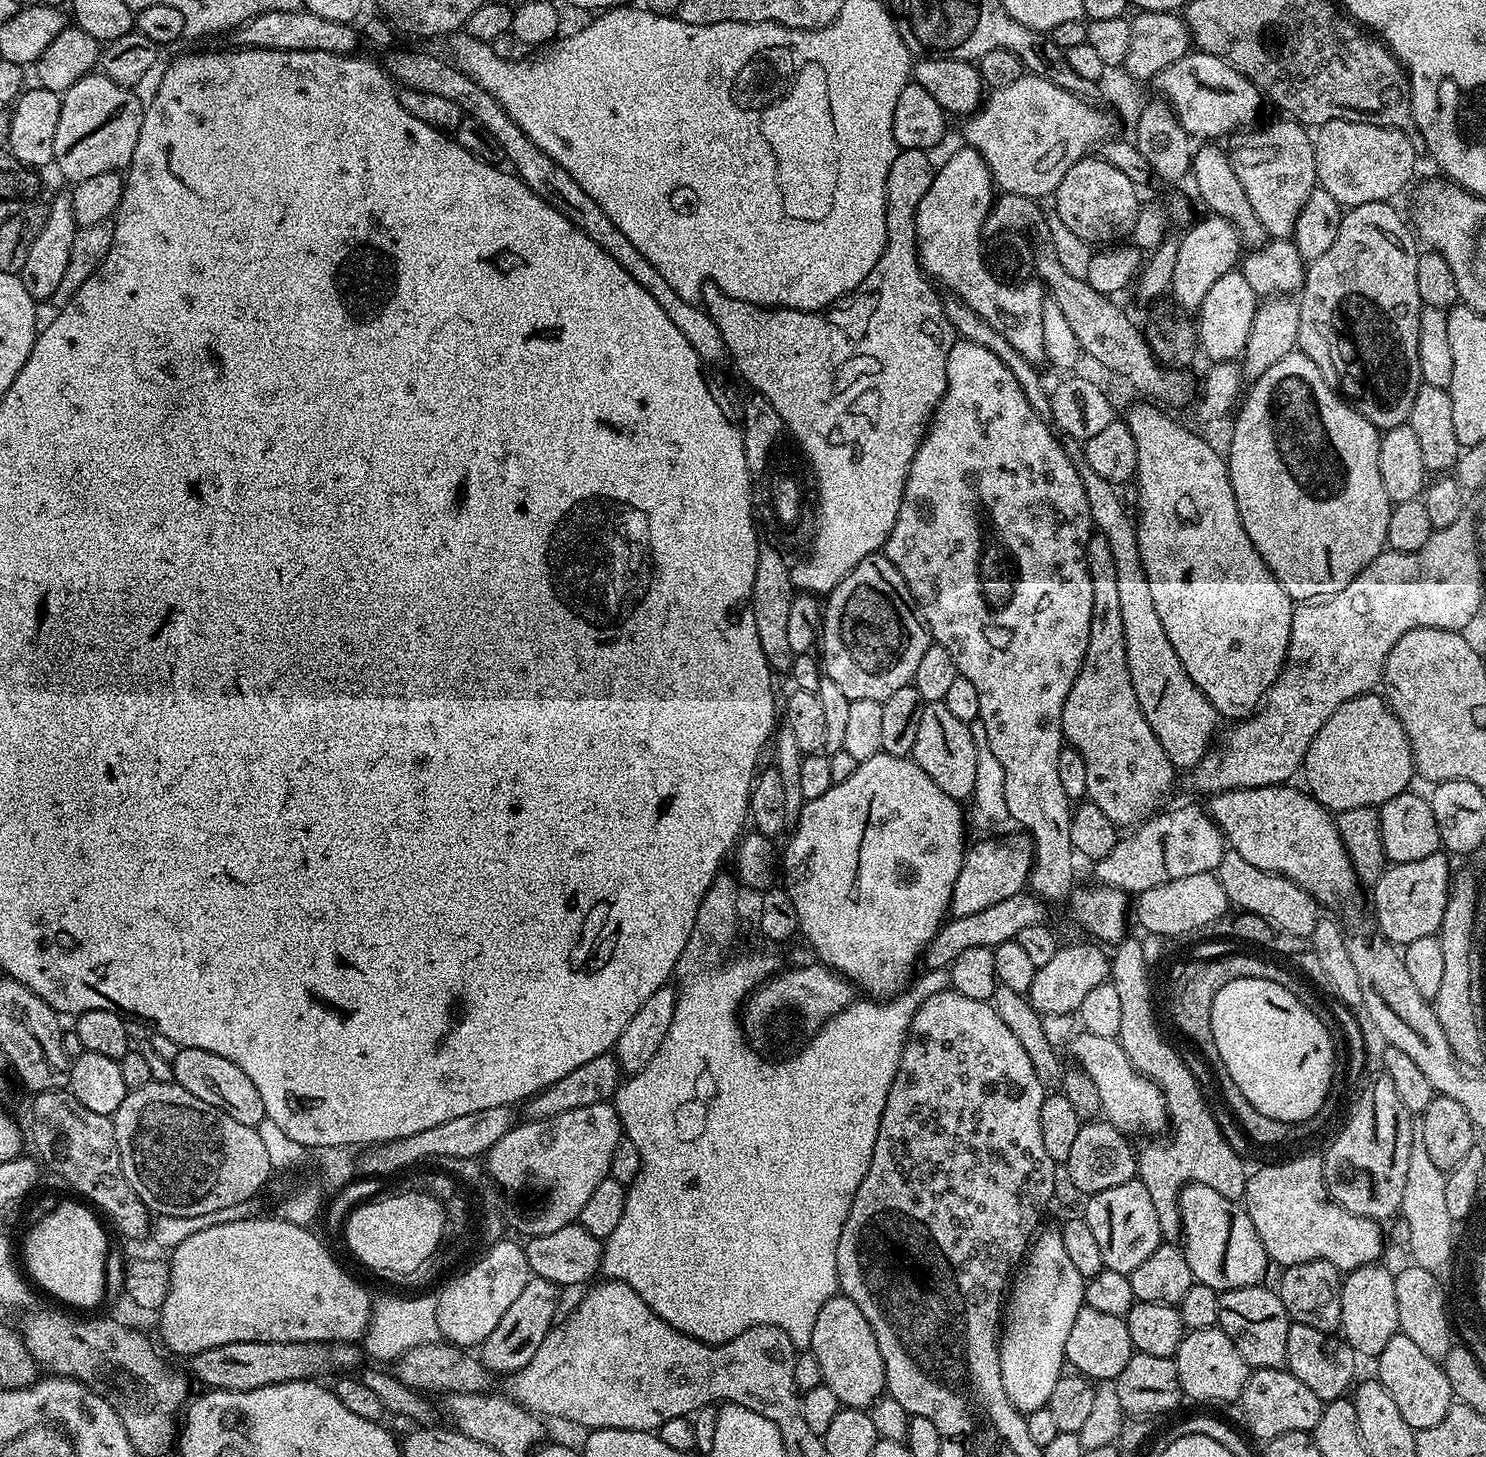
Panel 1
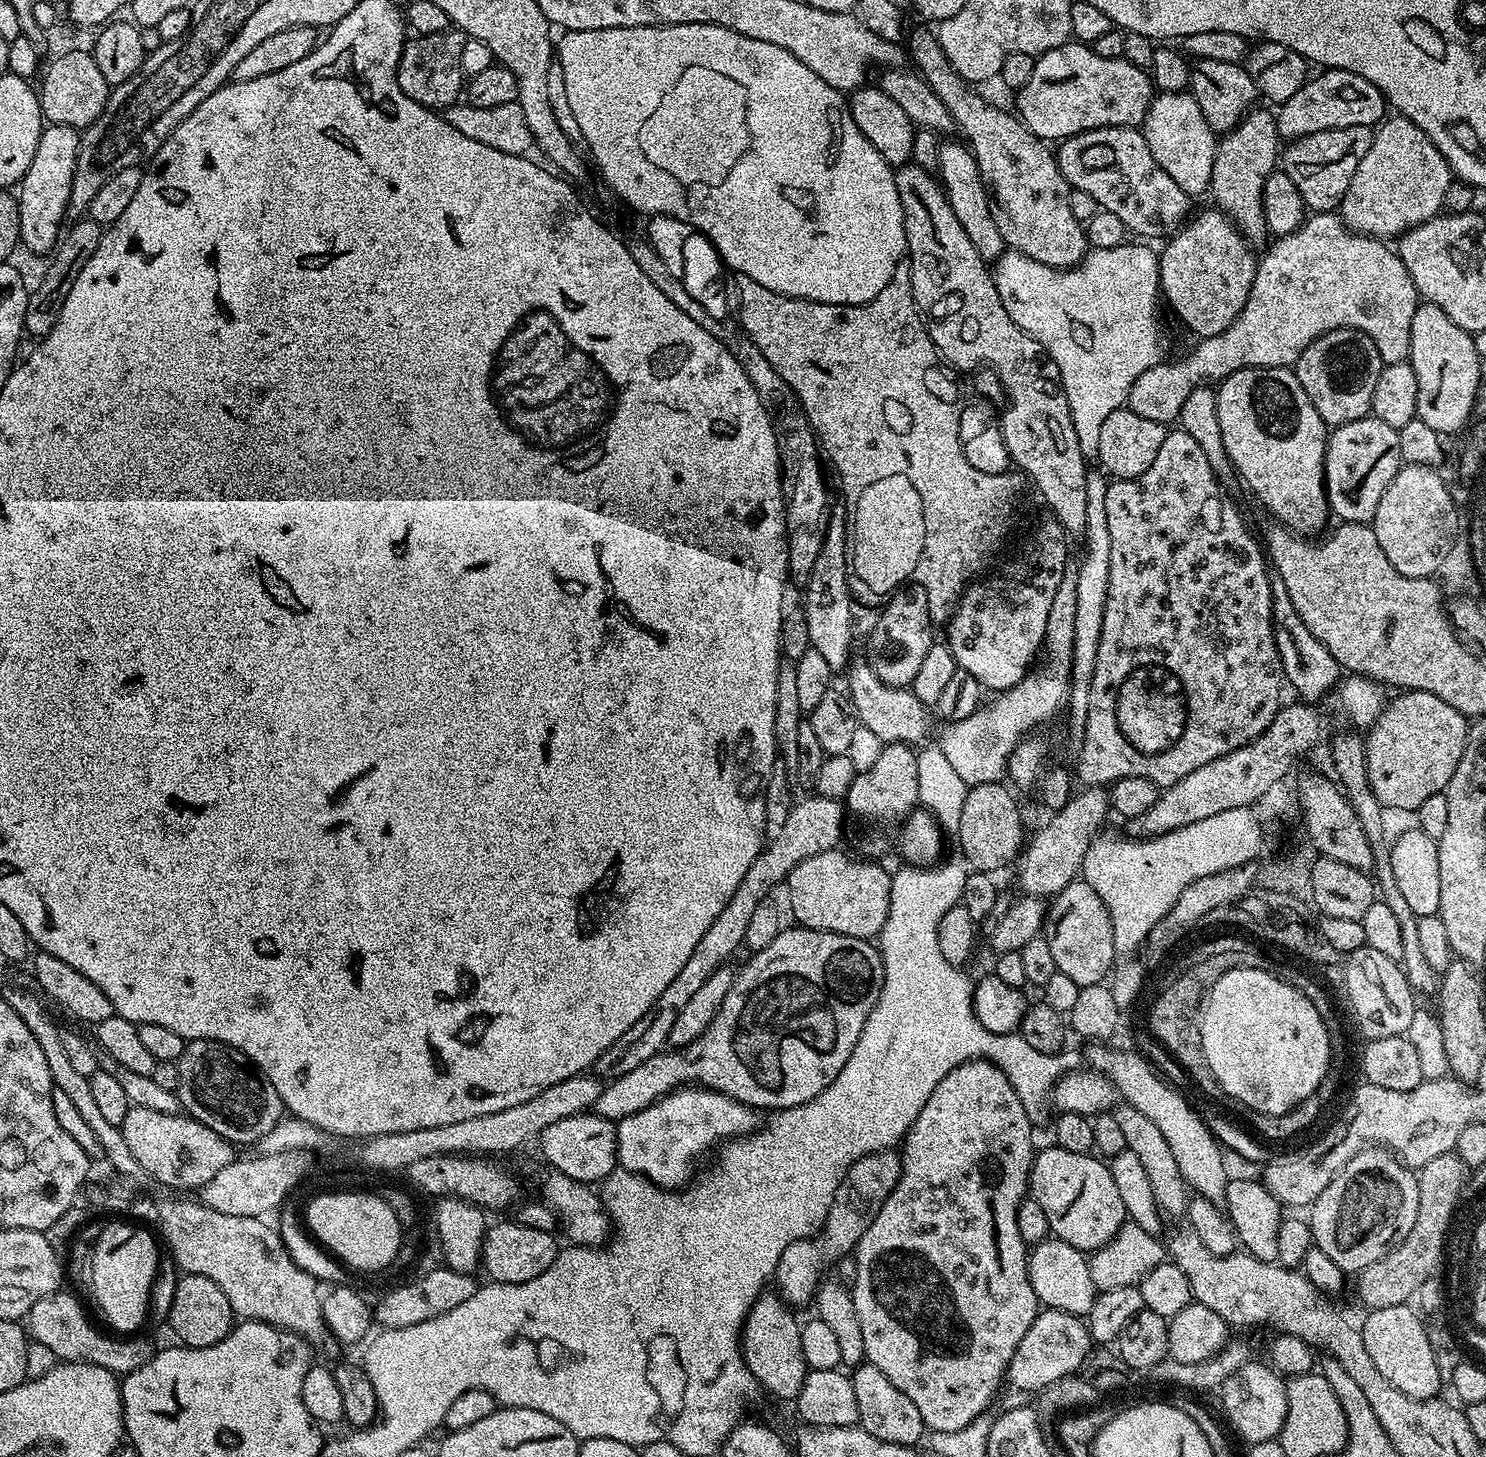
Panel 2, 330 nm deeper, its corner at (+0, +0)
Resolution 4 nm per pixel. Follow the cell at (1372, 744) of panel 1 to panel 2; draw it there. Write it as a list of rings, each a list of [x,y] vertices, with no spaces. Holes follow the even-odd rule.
[[[1404,690],[1399,693],[1397,700],[1389,699],[1384,705],[1384,710],[1380,717],[1372,727],[1367,729],[1366,739],[1364,742],[1364,749],[1366,750],[1366,766],[1368,767],[1368,785],[1374,790],[1374,794],[1378,798],[1378,802],[1383,804],[1385,809],[1392,810],[1397,808],[1400,812],[1408,812],[1408,814],[1415,813],[1418,806],[1422,806],[1422,802],[1426,802],[1426,798],[1430,798],[1430,794],[1438,794],[1447,789],[1450,778],[1454,774],[1454,770],[1458,770],[1458,762],[1462,758],[1462,750],[1468,741],[1468,730],[1470,727],[1469,717],[1464,716],[1458,710],[1454,710],[1454,706],[1450,706],[1447,702],[1442,702],[1442,698],[1438,698],[1429,692],[1413,692],[1411,690]]]

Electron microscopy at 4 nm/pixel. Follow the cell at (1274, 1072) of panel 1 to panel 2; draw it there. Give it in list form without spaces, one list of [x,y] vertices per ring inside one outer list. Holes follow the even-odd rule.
[[[1235,968],[1208,991],[1208,999],[1198,1017],[1202,1030],[1202,1050],[1214,1074],[1219,1091],[1241,1100],[1245,1109],[1262,1114],[1286,1114],[1296,1104],[1301,1104],[1315,1092],[1329,1075],[1328,1063],[1334,1059],[1332,1044],[1327,1038],[1327,1028],[1310,1001],[1276,974]]]

